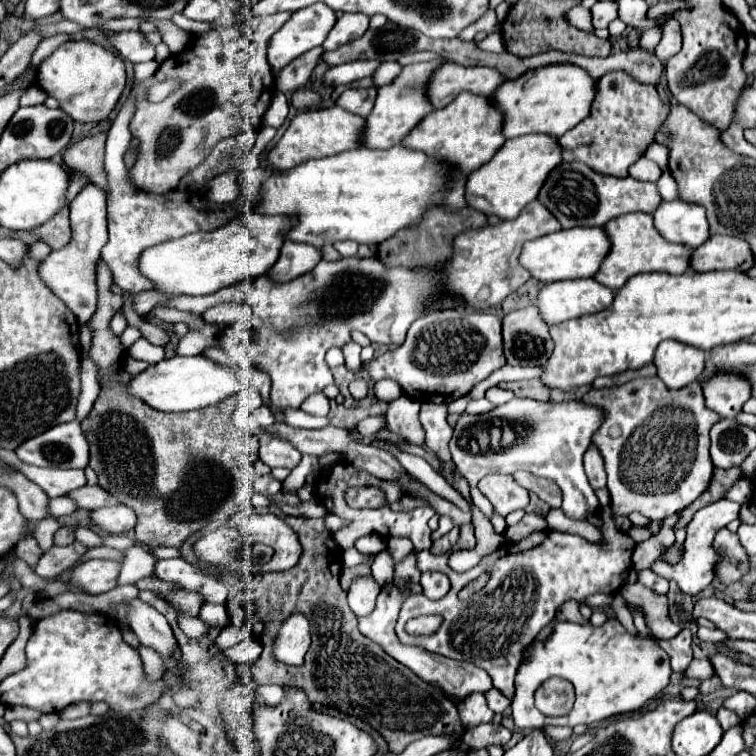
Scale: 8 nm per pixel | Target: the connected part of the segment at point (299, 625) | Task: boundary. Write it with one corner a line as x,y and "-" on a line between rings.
292,613
292,615
288,615
288,617
282,621
282,625
280,625
280,629
278,629
276,637
274,637
272,657
274,657
276,661
280,661
280,663
286,663
286,665
302,665
304,653
306,653
306,649
309,649
310,645
310,622
302,613

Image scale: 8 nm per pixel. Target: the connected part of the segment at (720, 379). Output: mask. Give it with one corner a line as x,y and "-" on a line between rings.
716,371
700,381
706,403
722,419
732,419
750,399
750,379
736,371

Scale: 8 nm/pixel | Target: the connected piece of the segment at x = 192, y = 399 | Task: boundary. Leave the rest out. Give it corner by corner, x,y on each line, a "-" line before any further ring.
204,355
178,356
172,359
164,359
146,371
134,375
126,383
126,391
130,397
142,399
146,405
158,411
190,411
190,409
200,409
214,405
228,395
236,393
242,389
238,379
228,367
220,367
206,359

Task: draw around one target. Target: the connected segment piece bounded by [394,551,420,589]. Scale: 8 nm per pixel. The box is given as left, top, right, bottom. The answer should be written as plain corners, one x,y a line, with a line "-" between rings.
412,551
402,563
396,565
394,581
398,581
400,585
404,585
408,589
408,583
418,581
418,579
420,579
420,573
418,573
418,569
414,569
414,551

